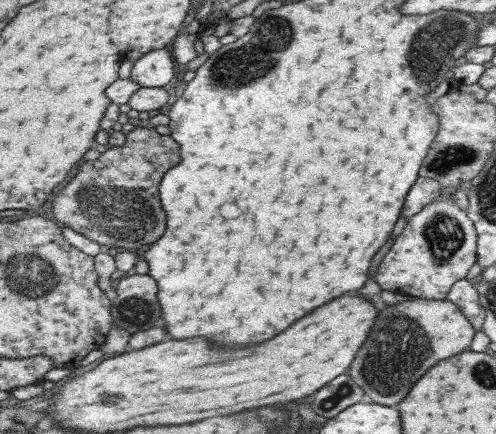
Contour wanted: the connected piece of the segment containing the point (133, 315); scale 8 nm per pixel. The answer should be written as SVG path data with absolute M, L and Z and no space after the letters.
M150 273L135 274L115 286L118 296L114 300L115 322L133 335L137 332L166 326L162 304L158 298L160 286Z

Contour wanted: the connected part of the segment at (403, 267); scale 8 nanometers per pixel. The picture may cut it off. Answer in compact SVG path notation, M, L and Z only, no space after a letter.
M453 196L440 197L408 220L404 232L382 258L375 281L382 290L428 297L428 300L444 300L451 286L466 279L468 270L477 262L476 242L475 226L467 212L460 210Z

